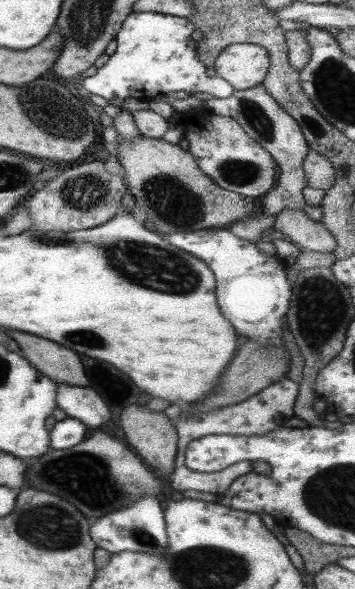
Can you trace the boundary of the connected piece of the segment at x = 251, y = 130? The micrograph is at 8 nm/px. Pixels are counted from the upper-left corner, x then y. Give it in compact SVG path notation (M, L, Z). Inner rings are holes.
M261 85L247 89L234 91L226 99L209 99L201 107L201 113L211 113L213 116L232 118L253 141L257 142L277 164L279 175L277 175L277 185L261 199L263 215L279 213L281 209L299 209L304 206L302 190L306 187L302 163L303 158L307 155L309 148L305 143L300 128L297 123L287 115L281 105L275 103L273 99L264 91Z

